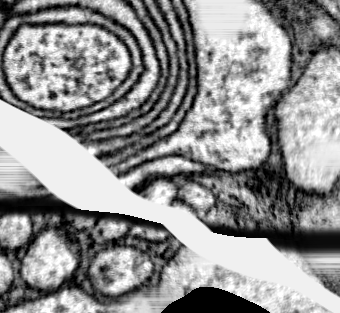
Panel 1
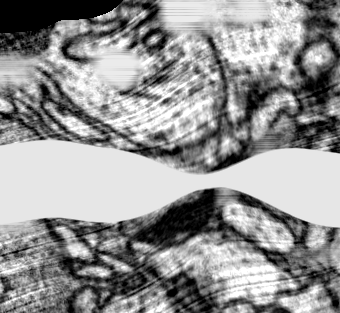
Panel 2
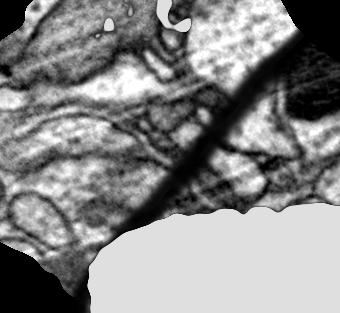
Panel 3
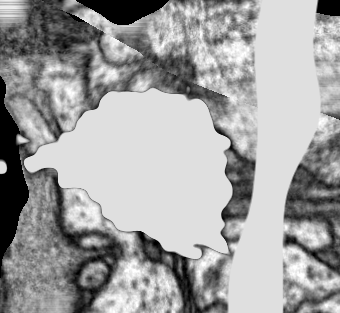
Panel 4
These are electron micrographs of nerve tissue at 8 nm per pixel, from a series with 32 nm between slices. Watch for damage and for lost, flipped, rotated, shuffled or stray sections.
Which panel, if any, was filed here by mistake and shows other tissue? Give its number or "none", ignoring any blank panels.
1

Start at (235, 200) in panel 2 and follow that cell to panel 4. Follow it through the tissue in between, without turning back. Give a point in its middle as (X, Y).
(313, 234)

